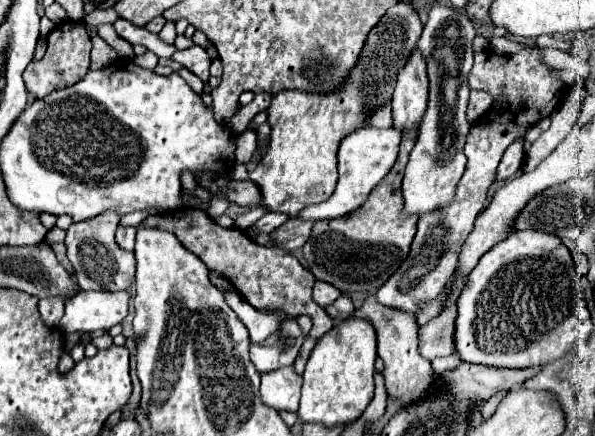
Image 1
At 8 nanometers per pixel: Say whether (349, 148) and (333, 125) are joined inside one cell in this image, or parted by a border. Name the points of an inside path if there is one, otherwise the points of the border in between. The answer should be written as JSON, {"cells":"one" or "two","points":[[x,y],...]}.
{"cells":"two","points":[[301,212],[306,206],[322,203],[332,196],[339,178],[338,150],[340,142],[348,134],[354,132],[354,130],[359,130],[368,124]]}

